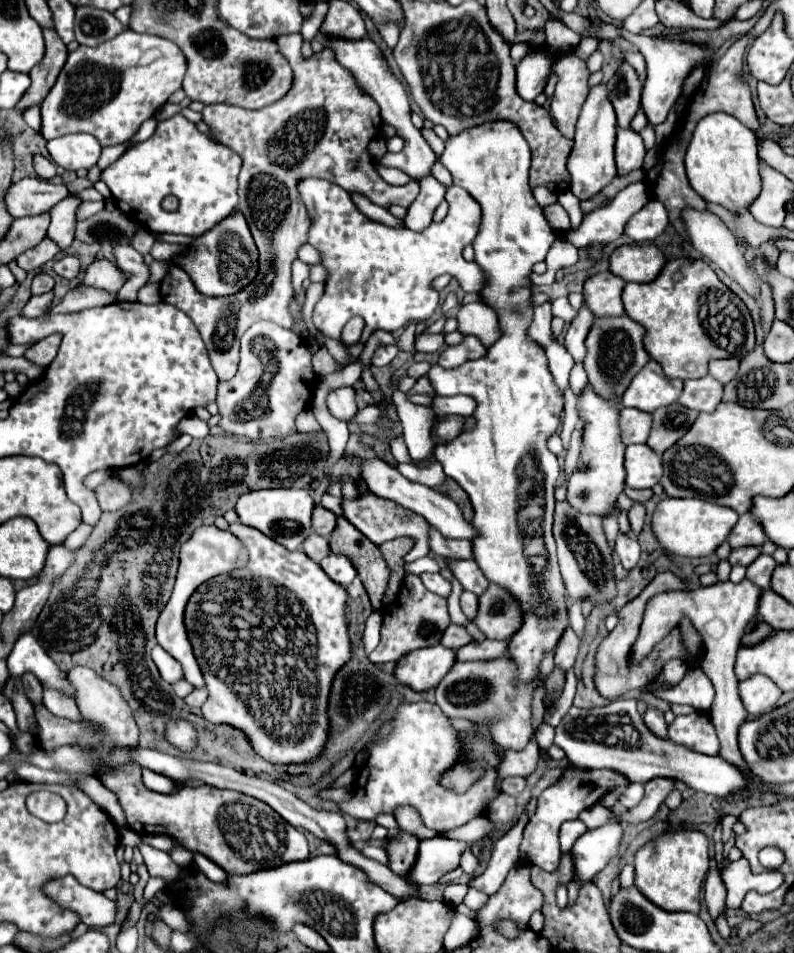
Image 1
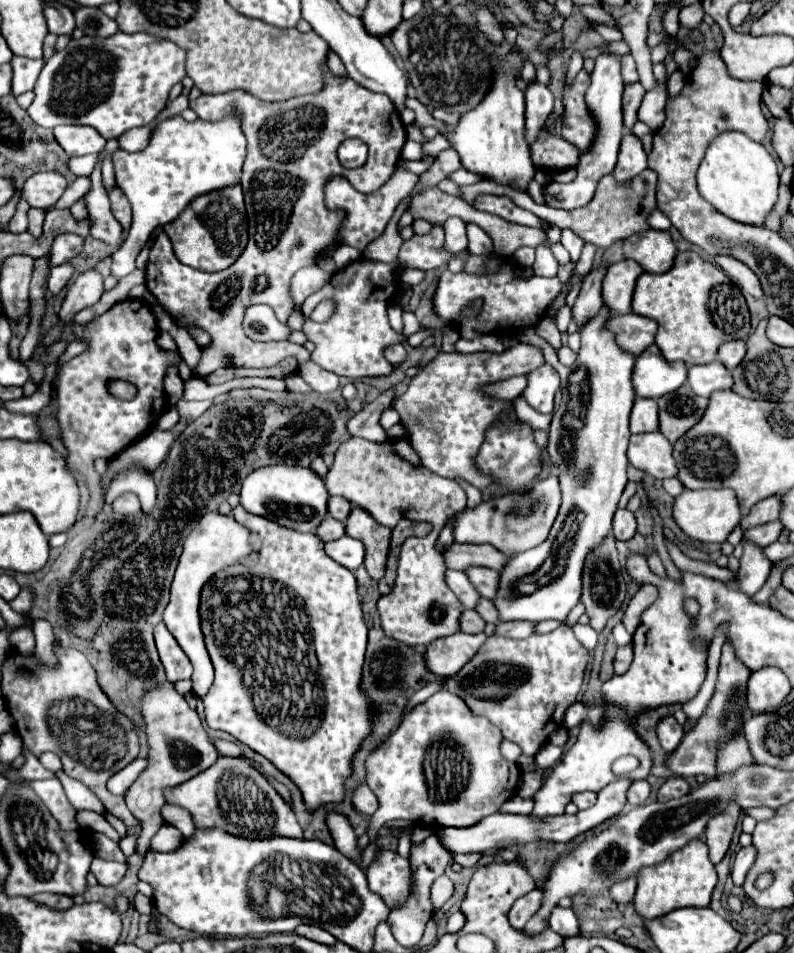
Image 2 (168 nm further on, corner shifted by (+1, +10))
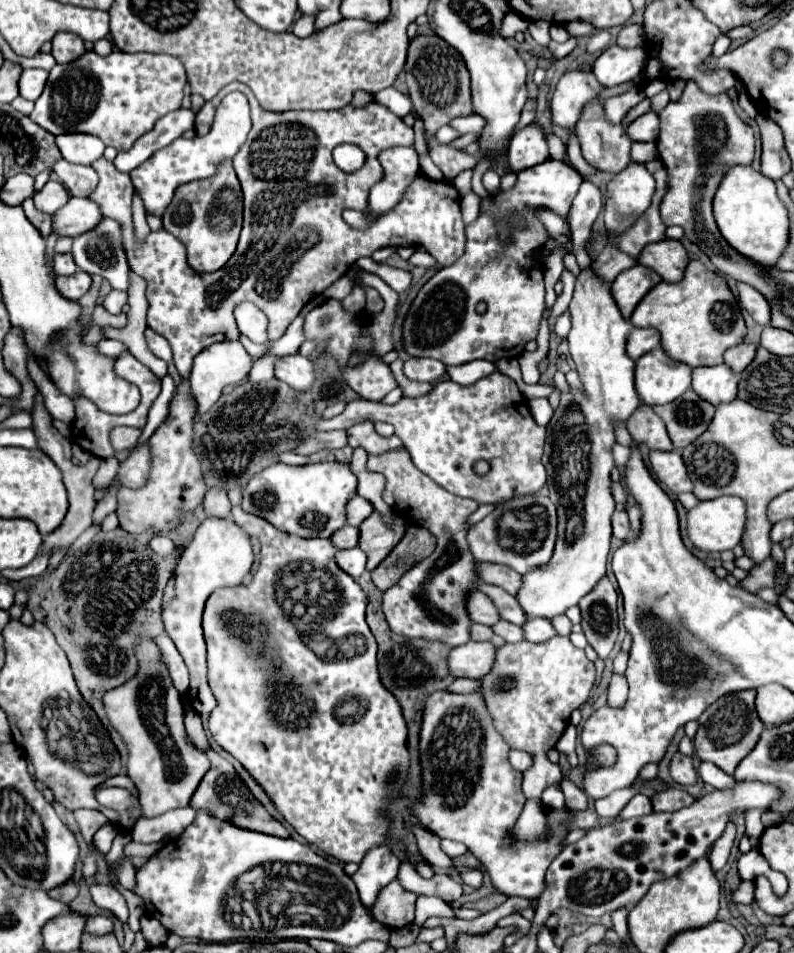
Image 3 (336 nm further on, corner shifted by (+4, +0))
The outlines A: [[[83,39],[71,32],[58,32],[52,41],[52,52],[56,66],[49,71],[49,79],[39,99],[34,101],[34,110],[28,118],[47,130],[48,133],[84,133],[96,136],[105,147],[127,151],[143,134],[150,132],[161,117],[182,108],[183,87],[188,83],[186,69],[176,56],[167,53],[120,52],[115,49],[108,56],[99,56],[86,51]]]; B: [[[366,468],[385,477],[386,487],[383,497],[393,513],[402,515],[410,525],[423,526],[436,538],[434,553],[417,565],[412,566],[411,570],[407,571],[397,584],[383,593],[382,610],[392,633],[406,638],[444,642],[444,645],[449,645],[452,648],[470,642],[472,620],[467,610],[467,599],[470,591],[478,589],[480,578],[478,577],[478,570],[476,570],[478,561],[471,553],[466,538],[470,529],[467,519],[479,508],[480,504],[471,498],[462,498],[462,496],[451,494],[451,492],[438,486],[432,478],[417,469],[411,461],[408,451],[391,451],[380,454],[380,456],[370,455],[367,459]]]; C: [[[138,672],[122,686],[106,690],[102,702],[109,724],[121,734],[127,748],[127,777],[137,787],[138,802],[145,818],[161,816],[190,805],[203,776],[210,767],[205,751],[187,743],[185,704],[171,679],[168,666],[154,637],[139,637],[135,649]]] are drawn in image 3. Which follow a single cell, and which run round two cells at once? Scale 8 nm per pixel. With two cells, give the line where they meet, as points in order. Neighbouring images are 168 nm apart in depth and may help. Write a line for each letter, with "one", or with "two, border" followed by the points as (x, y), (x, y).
A: two, border (86, 51), (73, 61), (56, 64)
B: one
C: one

